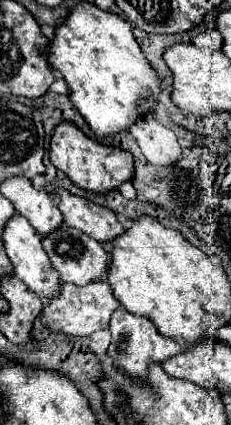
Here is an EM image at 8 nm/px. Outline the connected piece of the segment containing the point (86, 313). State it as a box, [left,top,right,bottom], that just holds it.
[41,281,119,335]

